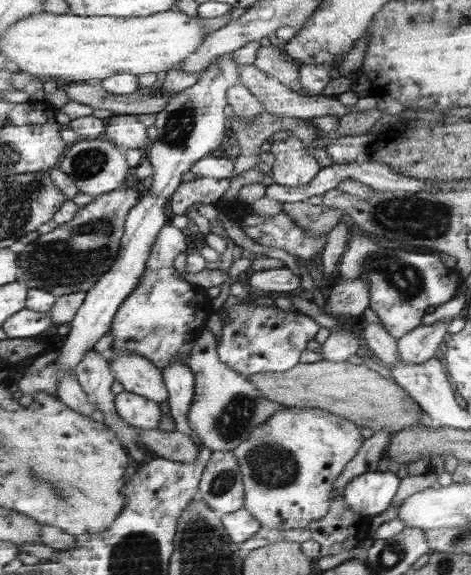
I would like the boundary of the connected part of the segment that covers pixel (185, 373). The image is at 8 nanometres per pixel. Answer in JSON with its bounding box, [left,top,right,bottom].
[162,358,196,438]

